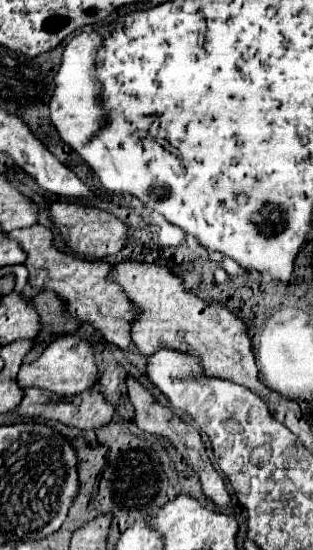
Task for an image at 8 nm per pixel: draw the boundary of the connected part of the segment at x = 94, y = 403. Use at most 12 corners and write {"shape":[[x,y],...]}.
{"shape":[[98,389],[60,397],[24,393],[20,415],[78,429],[108,425],[114,407]]}

